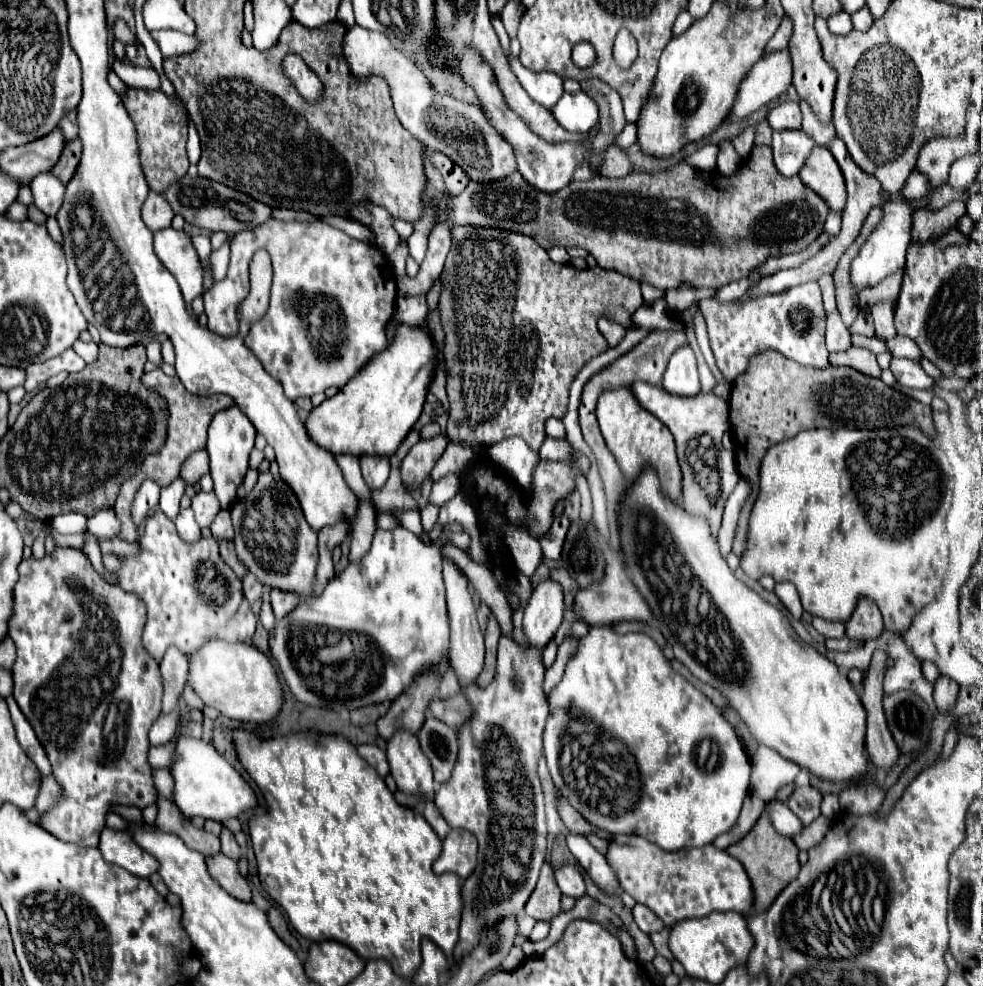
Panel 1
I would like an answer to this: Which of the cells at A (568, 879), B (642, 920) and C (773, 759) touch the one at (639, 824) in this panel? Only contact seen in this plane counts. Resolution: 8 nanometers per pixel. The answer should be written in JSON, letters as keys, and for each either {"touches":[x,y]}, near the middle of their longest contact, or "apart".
{"A":"apart","B":"apart","C":{"touches":[749,774]}}

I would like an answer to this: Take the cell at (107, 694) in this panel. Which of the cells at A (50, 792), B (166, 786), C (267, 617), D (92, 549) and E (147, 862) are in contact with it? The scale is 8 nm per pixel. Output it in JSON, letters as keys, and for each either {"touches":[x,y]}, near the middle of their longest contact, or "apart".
{"A":{"touches":[57,796]},"B":{"touches":[154,783]},"C":"apart","D":{"touches":[95,569]},"E":{"touches":[99,836]}}

